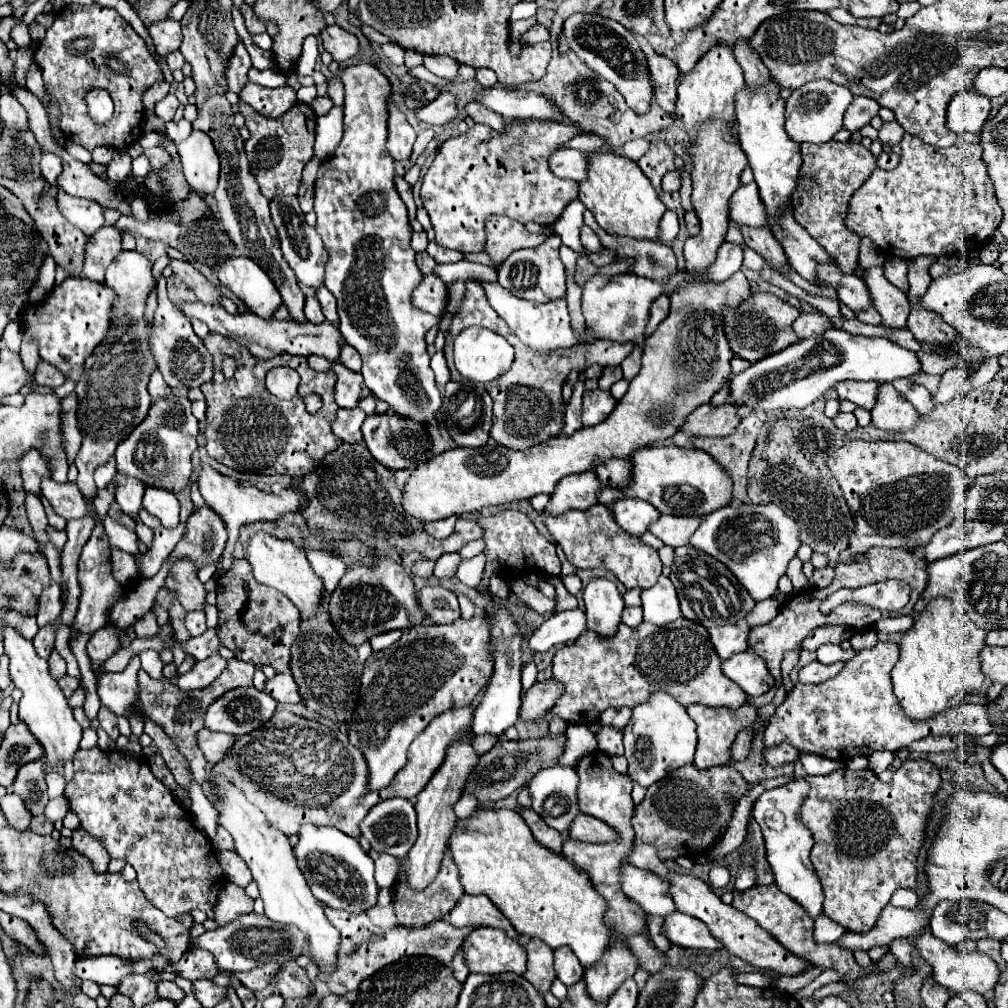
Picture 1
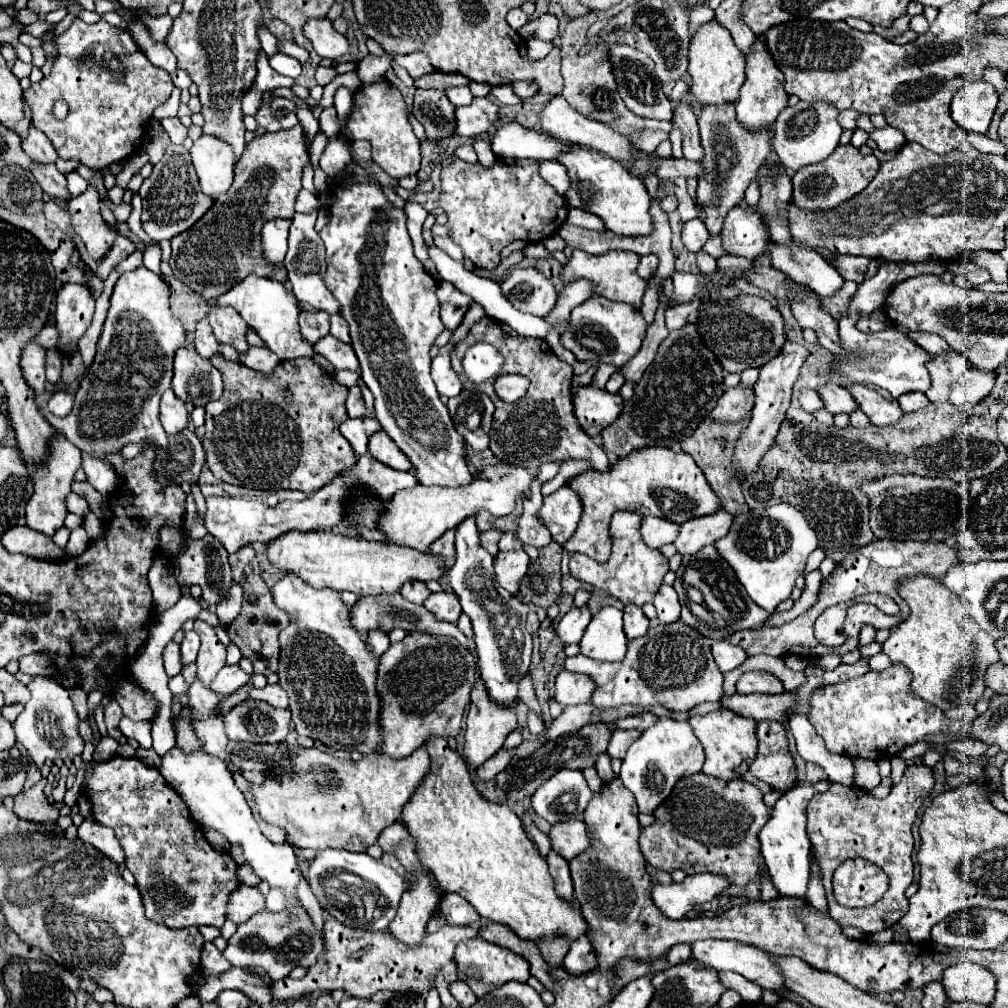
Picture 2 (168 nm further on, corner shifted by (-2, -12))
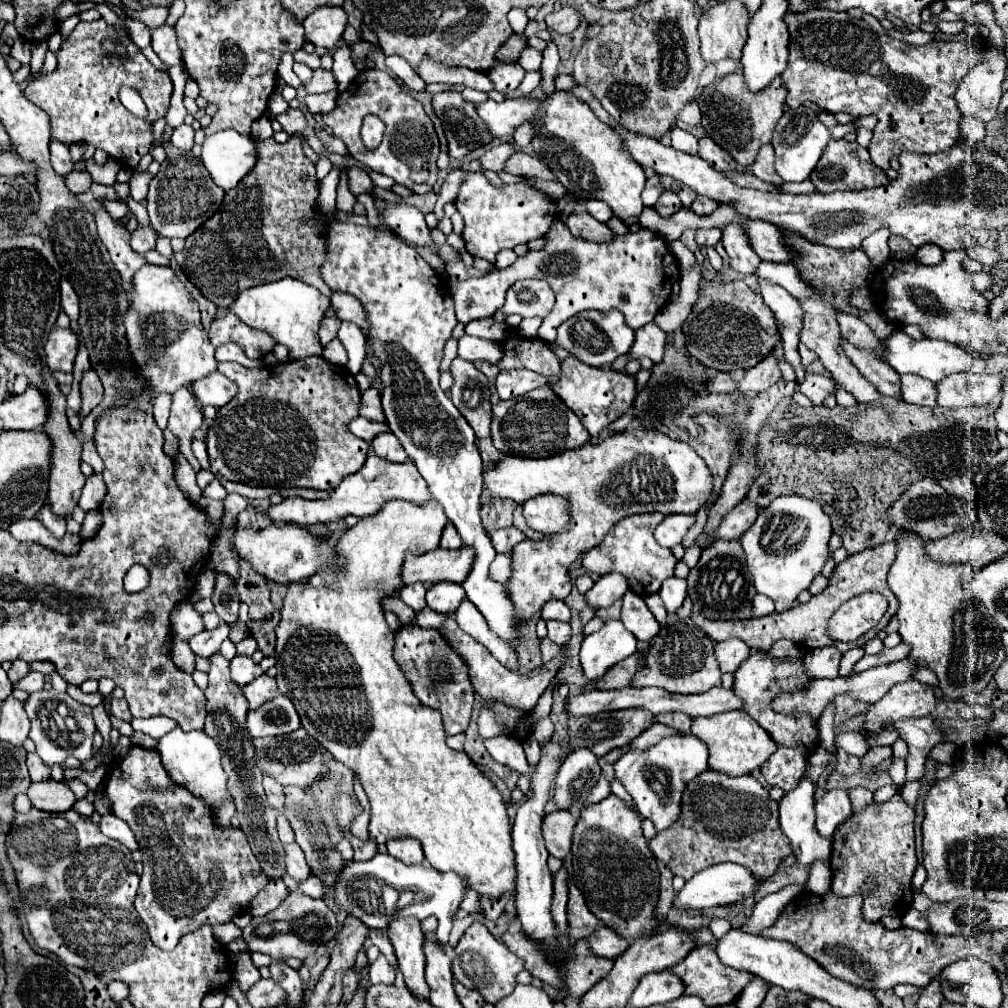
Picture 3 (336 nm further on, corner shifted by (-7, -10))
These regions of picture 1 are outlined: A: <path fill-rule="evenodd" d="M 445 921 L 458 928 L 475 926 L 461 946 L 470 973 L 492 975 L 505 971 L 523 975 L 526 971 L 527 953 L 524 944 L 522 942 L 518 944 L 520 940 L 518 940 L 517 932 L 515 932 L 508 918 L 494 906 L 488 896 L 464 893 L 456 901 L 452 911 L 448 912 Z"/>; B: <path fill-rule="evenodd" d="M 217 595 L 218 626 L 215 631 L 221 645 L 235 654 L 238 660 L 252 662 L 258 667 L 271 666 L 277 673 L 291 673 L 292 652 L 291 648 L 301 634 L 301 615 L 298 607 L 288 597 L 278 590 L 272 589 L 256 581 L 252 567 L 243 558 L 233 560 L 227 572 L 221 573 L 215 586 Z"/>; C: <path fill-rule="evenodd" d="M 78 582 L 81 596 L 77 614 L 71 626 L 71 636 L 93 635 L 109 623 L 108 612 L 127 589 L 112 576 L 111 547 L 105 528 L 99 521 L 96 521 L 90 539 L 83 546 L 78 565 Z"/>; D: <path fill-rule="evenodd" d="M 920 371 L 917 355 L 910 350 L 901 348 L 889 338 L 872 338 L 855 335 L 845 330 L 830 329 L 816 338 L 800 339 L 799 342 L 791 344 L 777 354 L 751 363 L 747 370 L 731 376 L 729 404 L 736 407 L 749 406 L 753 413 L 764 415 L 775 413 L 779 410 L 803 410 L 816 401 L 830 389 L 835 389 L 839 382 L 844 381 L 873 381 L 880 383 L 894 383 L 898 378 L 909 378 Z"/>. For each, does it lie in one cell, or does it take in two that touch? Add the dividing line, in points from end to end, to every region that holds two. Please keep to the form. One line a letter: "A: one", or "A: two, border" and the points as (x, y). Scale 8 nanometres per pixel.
A: two, border (475, 927), (498, 927), (507, 935), (517, 939)
B: one
C: one
D: one

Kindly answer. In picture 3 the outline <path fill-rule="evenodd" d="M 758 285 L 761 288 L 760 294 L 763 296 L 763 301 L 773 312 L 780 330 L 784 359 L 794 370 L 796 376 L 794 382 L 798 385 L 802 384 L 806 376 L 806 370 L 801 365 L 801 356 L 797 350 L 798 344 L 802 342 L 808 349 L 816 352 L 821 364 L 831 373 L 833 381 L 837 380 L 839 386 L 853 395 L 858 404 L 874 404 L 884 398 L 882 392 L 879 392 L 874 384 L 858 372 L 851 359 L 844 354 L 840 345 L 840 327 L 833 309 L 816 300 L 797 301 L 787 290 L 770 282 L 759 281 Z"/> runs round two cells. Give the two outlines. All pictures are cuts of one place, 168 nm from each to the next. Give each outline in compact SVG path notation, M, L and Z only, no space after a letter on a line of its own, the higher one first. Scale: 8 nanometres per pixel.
M759 281L760 294L763 301L774 314L780 337L783 341L783 353L785 362L793 368L797 384L804 382L806 370L801 365L801 356L798 349L800 343L800 332L804 316L800 301L791 296L787 290L770 284L770 282Z
M816 300L800 301L800 304L804 311L800 342L808 349L816 352L821 364L831 373L833 381L837 380L839 386L853 395L858 404L874 404L879 399L884 398L882 392L879 392L874 384L867 380L861 372L858 372L856 366L852 364L851 359L844 354L840 345L840 327L834 310Z

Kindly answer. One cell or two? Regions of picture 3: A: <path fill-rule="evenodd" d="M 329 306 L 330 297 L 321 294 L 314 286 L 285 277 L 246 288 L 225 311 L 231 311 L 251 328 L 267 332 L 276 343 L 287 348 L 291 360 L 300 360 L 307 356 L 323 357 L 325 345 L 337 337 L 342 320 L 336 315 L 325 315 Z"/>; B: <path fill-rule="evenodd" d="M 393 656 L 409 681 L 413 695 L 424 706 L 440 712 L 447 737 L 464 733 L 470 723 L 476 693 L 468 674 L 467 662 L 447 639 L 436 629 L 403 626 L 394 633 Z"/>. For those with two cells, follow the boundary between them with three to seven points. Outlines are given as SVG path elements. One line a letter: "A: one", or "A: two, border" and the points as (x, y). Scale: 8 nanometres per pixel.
A: two, border (324, 314), (319, 321), (317, 331), (319, 341), (323, 347)
B: one

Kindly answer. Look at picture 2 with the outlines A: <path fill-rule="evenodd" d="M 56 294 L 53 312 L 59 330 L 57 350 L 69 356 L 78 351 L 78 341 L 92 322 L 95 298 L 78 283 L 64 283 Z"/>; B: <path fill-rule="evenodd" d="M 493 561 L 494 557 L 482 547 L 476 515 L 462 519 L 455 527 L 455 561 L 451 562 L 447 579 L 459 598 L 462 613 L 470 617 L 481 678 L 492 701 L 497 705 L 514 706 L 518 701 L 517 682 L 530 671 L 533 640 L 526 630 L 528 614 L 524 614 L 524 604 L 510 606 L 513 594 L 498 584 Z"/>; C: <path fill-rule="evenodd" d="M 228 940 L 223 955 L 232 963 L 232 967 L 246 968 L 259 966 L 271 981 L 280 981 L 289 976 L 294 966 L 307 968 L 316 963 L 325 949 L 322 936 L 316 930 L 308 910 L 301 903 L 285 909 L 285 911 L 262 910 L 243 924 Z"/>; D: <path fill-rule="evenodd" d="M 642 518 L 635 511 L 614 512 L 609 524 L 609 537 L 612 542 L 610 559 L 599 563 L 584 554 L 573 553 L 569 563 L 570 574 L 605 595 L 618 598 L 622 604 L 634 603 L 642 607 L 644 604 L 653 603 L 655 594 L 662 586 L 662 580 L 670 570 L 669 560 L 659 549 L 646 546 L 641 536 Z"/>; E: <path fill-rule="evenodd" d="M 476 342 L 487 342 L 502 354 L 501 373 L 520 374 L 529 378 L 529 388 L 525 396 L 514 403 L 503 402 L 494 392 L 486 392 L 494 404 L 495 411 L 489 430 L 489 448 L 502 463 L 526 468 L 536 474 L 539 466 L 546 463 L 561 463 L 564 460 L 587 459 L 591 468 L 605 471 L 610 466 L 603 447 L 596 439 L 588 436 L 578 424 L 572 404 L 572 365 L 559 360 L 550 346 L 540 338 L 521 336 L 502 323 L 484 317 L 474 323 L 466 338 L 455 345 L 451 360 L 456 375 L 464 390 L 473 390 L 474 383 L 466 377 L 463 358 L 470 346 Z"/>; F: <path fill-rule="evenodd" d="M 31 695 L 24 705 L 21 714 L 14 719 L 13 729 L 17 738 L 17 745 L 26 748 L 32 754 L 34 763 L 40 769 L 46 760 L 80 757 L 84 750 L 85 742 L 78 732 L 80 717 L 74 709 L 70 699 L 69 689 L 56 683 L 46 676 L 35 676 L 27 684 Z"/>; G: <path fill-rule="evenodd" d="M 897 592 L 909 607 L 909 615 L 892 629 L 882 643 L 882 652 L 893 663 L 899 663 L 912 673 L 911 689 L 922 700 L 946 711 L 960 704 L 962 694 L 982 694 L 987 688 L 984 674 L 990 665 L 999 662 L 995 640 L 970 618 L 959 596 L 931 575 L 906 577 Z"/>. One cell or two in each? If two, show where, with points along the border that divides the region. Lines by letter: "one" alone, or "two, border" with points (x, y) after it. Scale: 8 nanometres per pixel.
A: one
B: one
C: one
D: one
E: one
F: one
G: one

